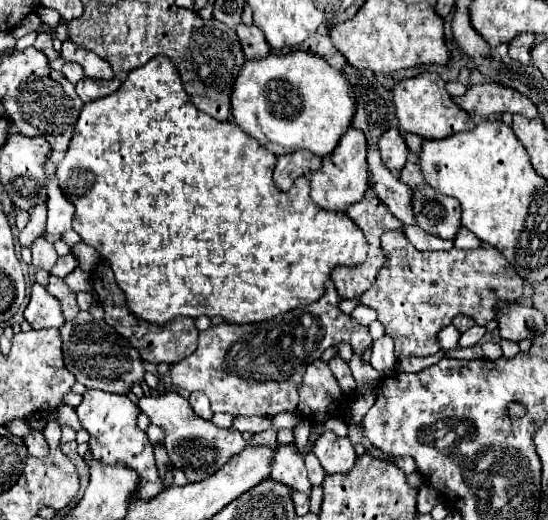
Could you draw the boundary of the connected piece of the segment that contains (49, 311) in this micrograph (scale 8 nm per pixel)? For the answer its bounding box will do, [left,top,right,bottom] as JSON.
[24,283,64,329]

